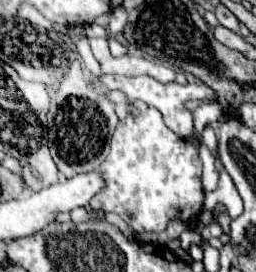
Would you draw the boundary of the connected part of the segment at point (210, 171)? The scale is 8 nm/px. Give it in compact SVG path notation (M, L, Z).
M197 143L197 149L199 149L199 155L203 159L203 189L205 191L215 191L217 181L219 181L219 173L217 173L217 167L215 167L215 157L205 143Z

